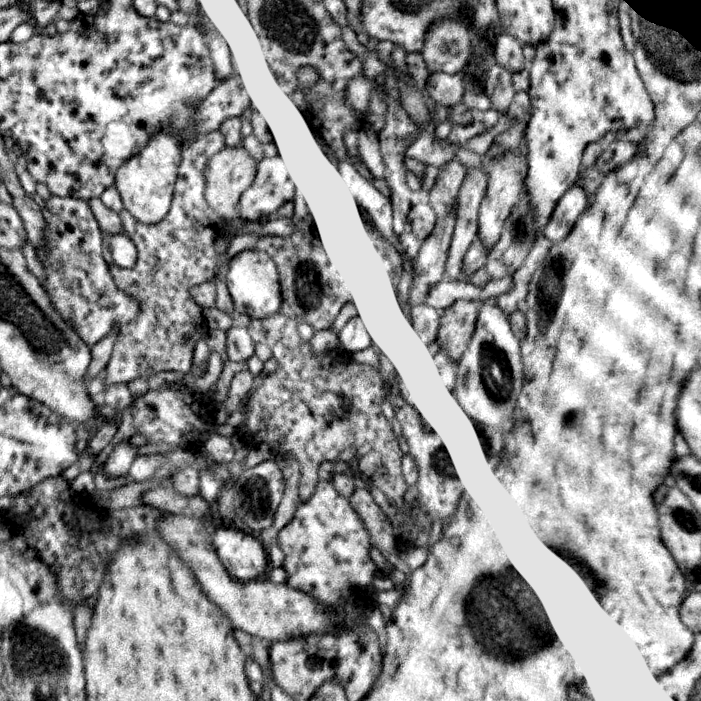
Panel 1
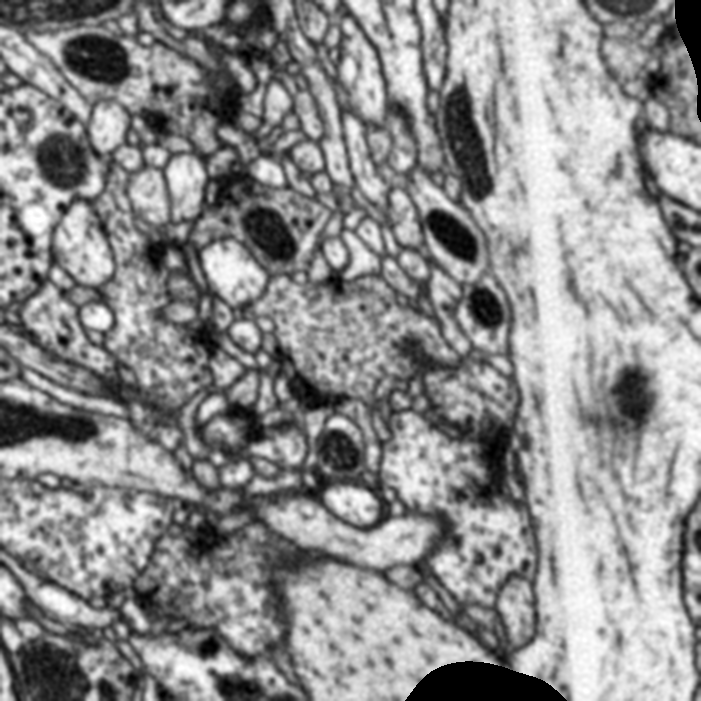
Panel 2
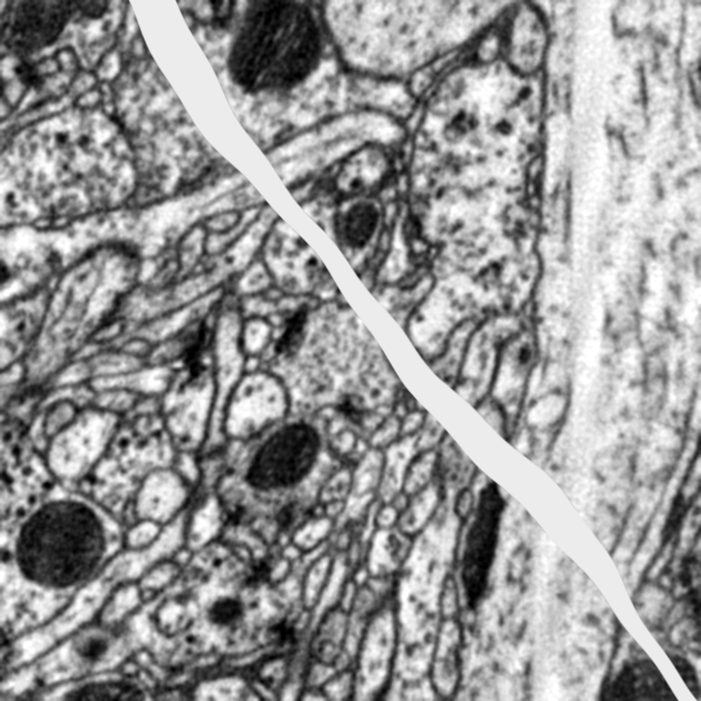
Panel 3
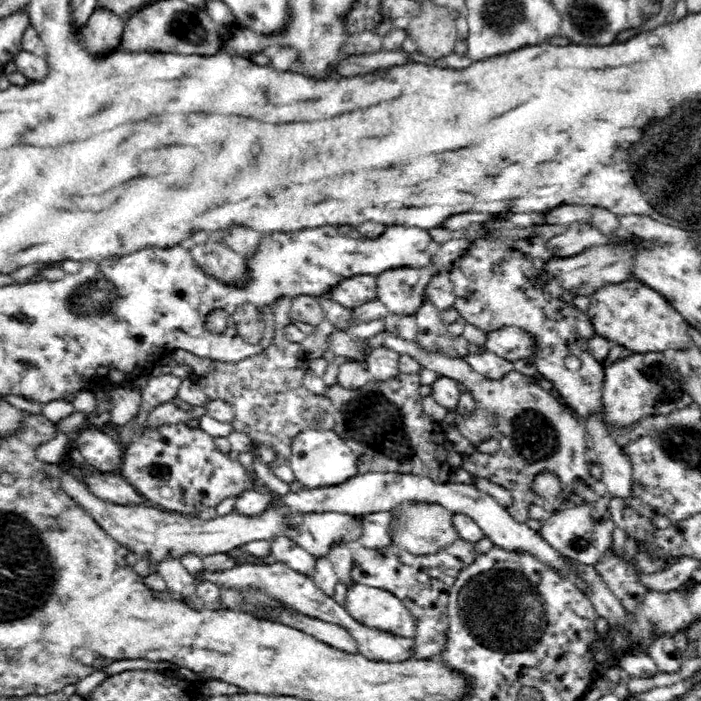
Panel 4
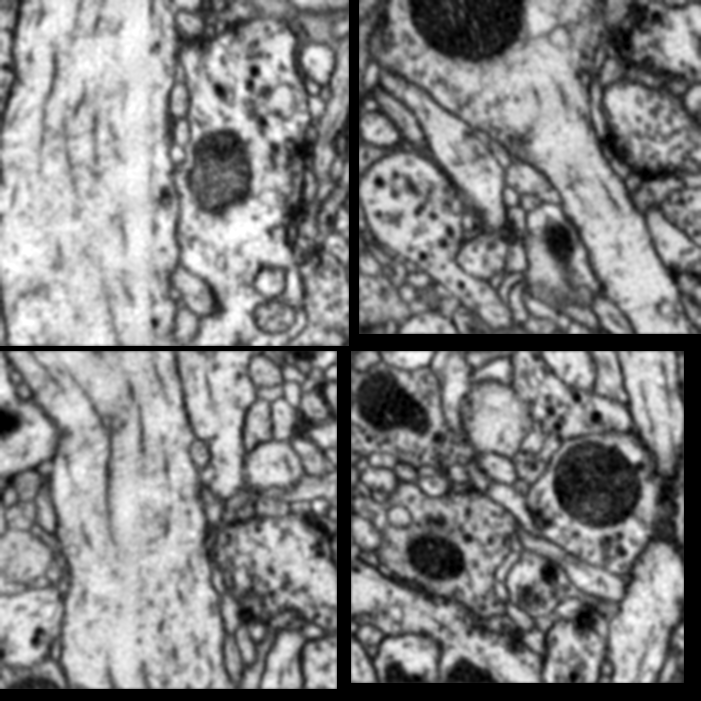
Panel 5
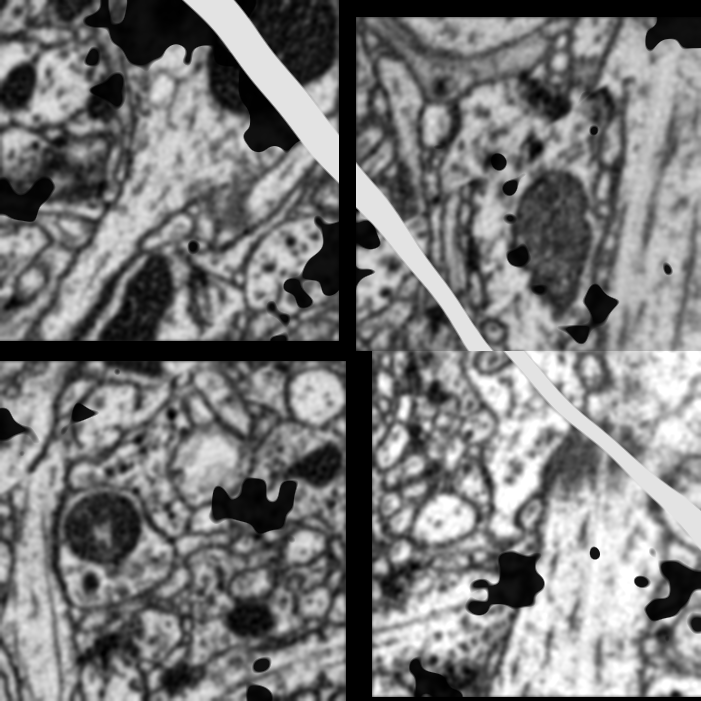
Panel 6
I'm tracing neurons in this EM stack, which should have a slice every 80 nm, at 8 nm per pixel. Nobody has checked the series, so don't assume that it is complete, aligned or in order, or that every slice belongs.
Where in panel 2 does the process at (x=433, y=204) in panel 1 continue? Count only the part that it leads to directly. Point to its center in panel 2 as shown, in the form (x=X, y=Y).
(x=303, y=106)

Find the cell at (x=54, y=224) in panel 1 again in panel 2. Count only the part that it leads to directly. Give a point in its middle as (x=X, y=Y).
(x=53, y=319)

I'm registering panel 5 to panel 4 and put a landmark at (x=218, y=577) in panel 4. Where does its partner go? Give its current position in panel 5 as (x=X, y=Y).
(x=526, y=216)

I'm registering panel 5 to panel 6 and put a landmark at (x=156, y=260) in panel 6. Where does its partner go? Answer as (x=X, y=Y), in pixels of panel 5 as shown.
(x=556, y=215)

